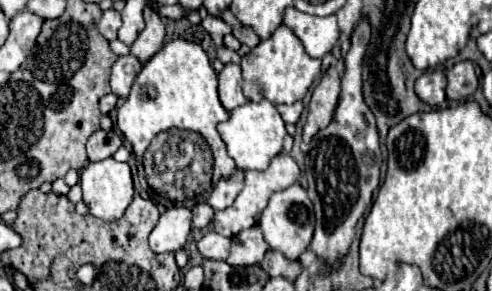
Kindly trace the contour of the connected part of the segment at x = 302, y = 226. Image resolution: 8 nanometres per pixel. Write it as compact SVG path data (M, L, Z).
M292 184L286 190L280 190L272 194L268 206L262 212L260 226L264 232L264 240L272 250L282 252L286 258L296 260L300 254L308 248L314 232L314 214L312 214L312 202L306 194L306 190L300 184Z

